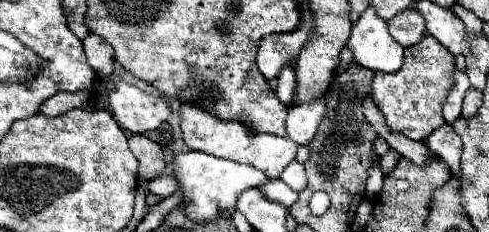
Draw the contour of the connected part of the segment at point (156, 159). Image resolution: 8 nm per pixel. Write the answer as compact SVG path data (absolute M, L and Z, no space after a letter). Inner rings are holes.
M132 134L128 138L128 144L130 144L130 150L138 158L138 164L140 164L138 172L136 172L138 186L148 184L150 180L158 178L164 172L166 156L154 140L150 140L148 136L142 136L142 134Z

